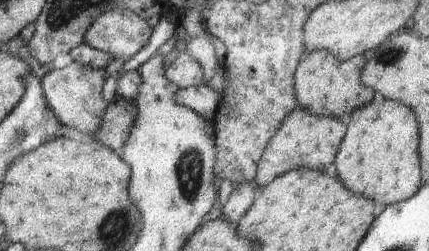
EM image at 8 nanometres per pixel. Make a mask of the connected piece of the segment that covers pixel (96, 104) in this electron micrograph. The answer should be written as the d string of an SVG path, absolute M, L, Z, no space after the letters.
M72 61L67 67L52 69L45 75L43 78L44 90L59 120L69 127L90 134L92 137L94 134L98 134L103 128L104 116L106 116L110 103L107 98L104 98L104 90L107 79L113 72L112 68L96 70L82 62Z

